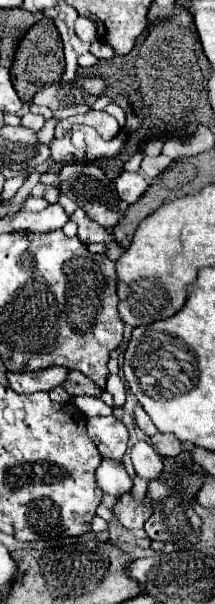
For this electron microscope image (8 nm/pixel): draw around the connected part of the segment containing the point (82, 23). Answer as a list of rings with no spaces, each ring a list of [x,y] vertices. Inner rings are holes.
[[[78,17],[76,19],[76,35],[82,39],[82,41],[88,41],[88,43],[94,43],[98,39],[96,35],[96,25],[90,21],[90,19],[84,19],[84,17]]]

